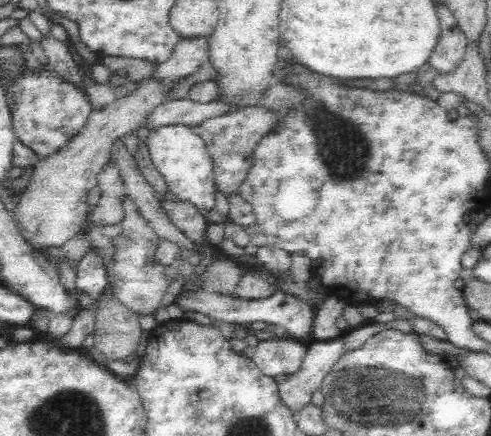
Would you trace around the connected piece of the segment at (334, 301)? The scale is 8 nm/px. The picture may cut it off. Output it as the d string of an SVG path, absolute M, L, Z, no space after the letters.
M331 292L324 295L320 306L317 307L314 322L310 330L316 340L328 341L343 338L345 331L336 325L336 319L342 315L347 305Z

